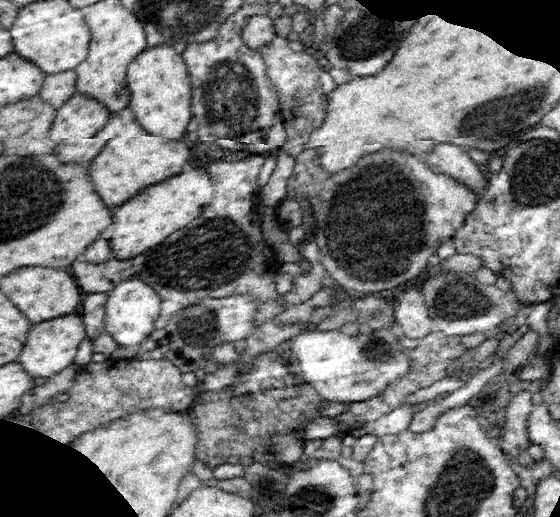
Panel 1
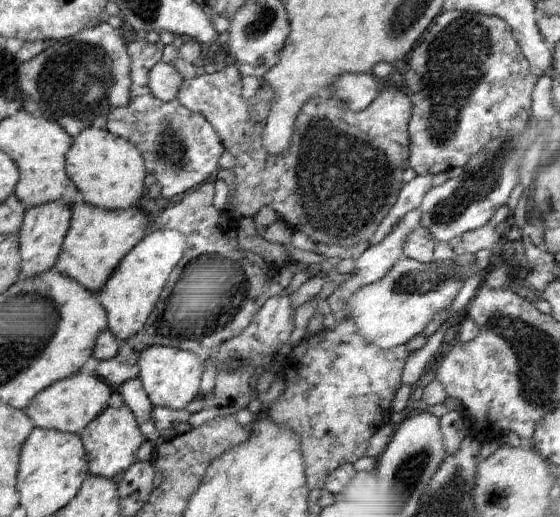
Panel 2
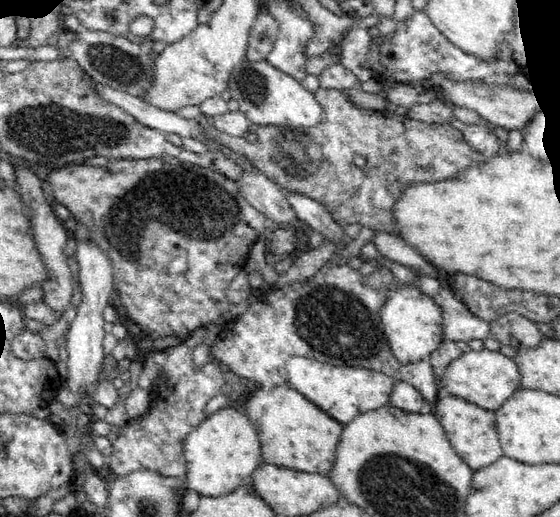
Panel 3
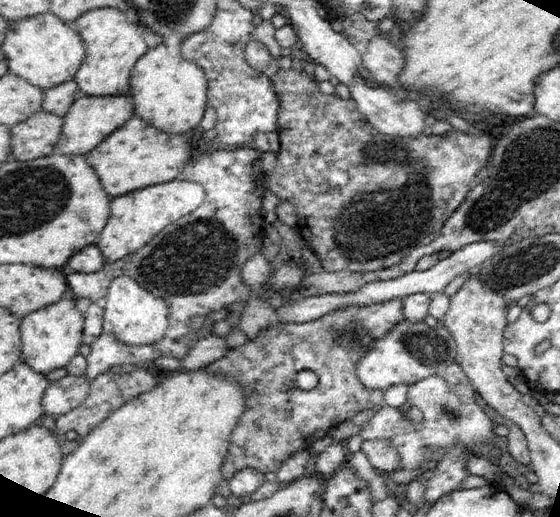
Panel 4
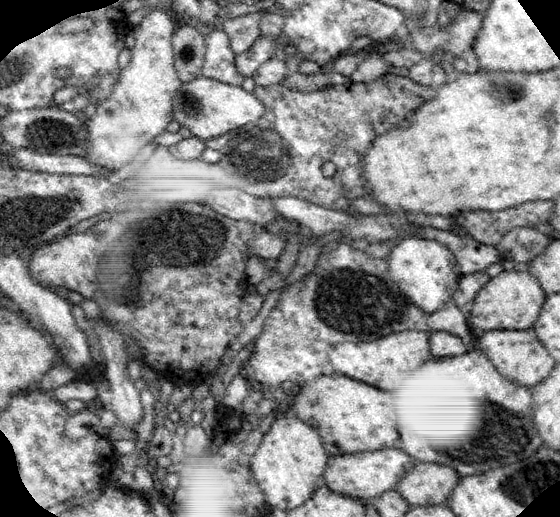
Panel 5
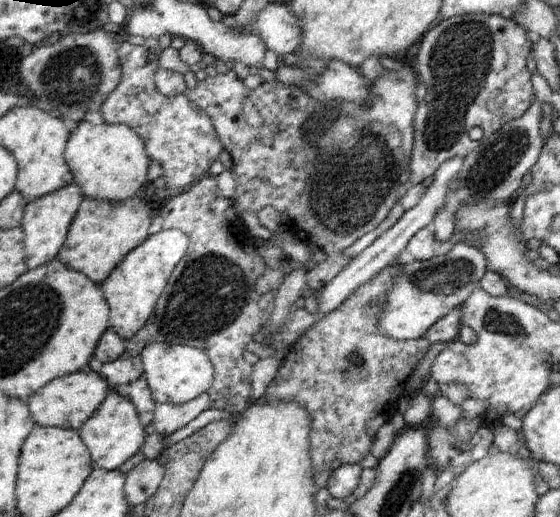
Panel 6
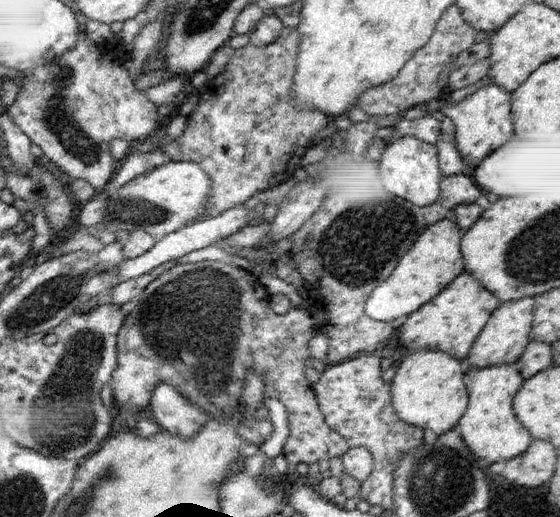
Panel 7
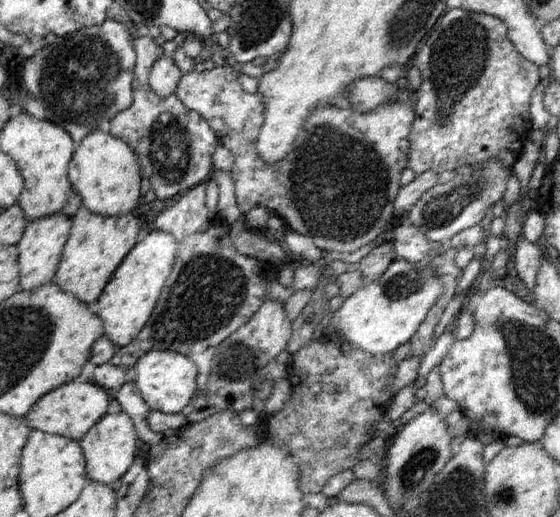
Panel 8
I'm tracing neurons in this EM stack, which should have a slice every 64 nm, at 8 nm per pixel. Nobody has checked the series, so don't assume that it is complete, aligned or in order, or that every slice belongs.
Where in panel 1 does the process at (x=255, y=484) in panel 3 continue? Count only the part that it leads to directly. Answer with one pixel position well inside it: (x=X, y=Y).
(x=77, y=123)

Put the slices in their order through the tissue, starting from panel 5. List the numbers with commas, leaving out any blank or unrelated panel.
5, 3, 4, 6, 7, 2, 8, 1

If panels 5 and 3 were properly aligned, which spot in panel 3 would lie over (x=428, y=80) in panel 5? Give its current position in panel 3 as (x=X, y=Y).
(x=481, y=143)

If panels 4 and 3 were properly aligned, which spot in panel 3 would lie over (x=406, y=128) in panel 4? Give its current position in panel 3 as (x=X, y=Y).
(x=97, y=246)

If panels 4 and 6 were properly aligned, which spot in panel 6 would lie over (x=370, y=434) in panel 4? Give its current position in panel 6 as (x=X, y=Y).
(x=437, y=375)

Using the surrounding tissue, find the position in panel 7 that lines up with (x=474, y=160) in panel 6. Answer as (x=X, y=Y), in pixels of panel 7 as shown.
(x=58, y=313)

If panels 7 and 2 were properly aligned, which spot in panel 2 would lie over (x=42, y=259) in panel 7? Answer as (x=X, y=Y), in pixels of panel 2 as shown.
(x=507, y=208)

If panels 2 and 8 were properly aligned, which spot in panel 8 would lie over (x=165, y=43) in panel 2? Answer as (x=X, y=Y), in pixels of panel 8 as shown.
(x=166, y=41)

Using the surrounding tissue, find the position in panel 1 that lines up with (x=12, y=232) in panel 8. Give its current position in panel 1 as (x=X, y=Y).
(x=60, y=93)

